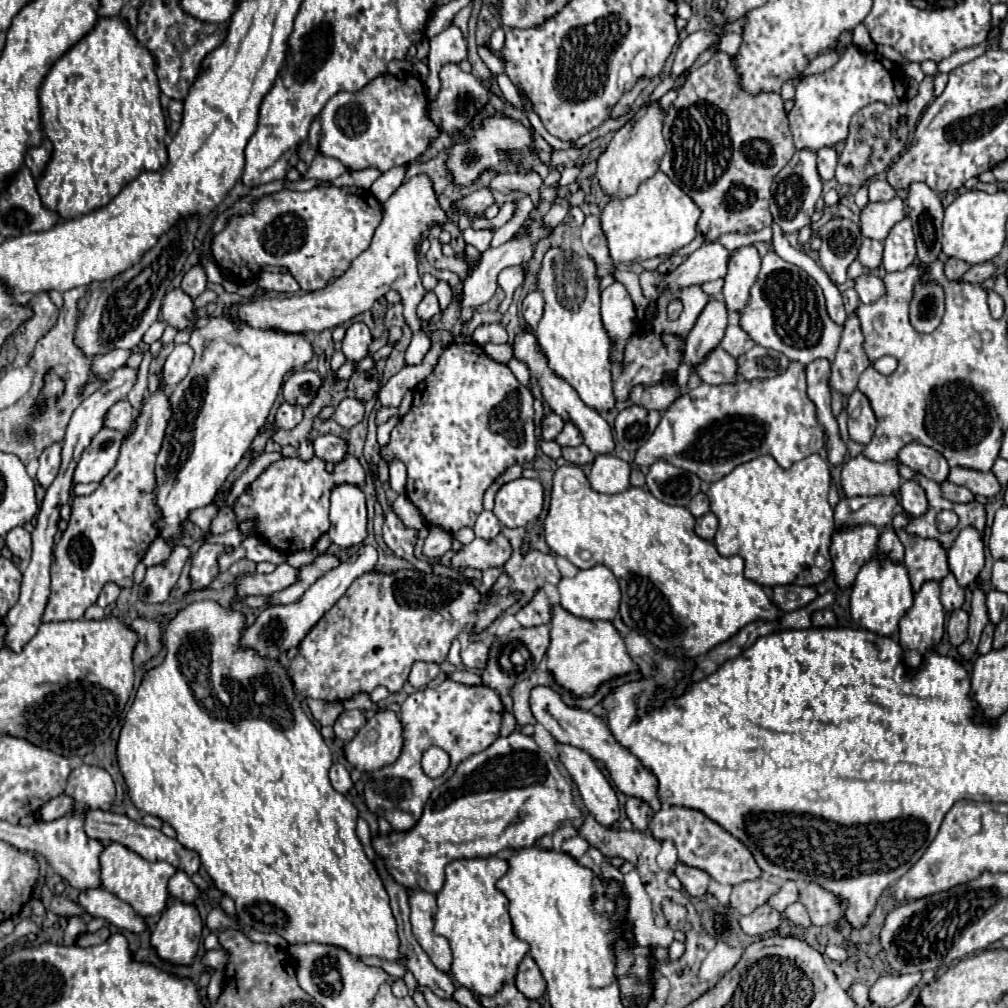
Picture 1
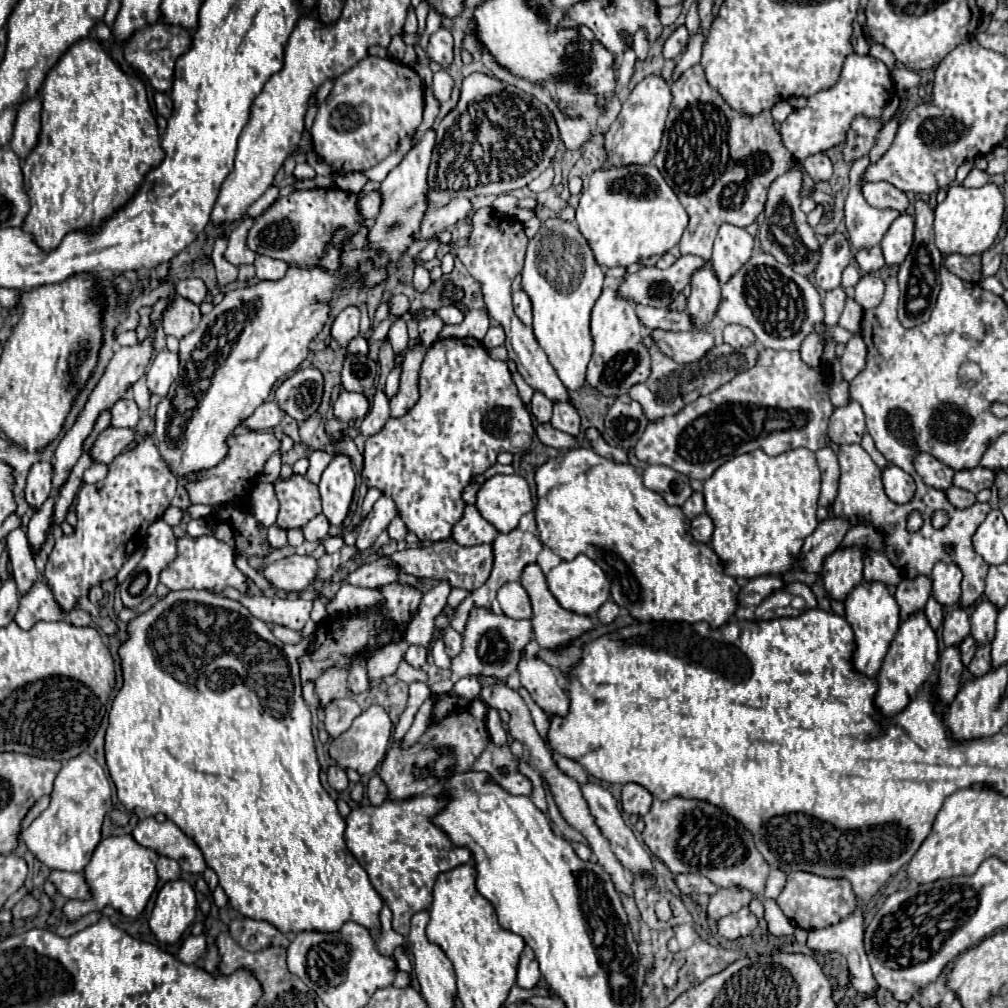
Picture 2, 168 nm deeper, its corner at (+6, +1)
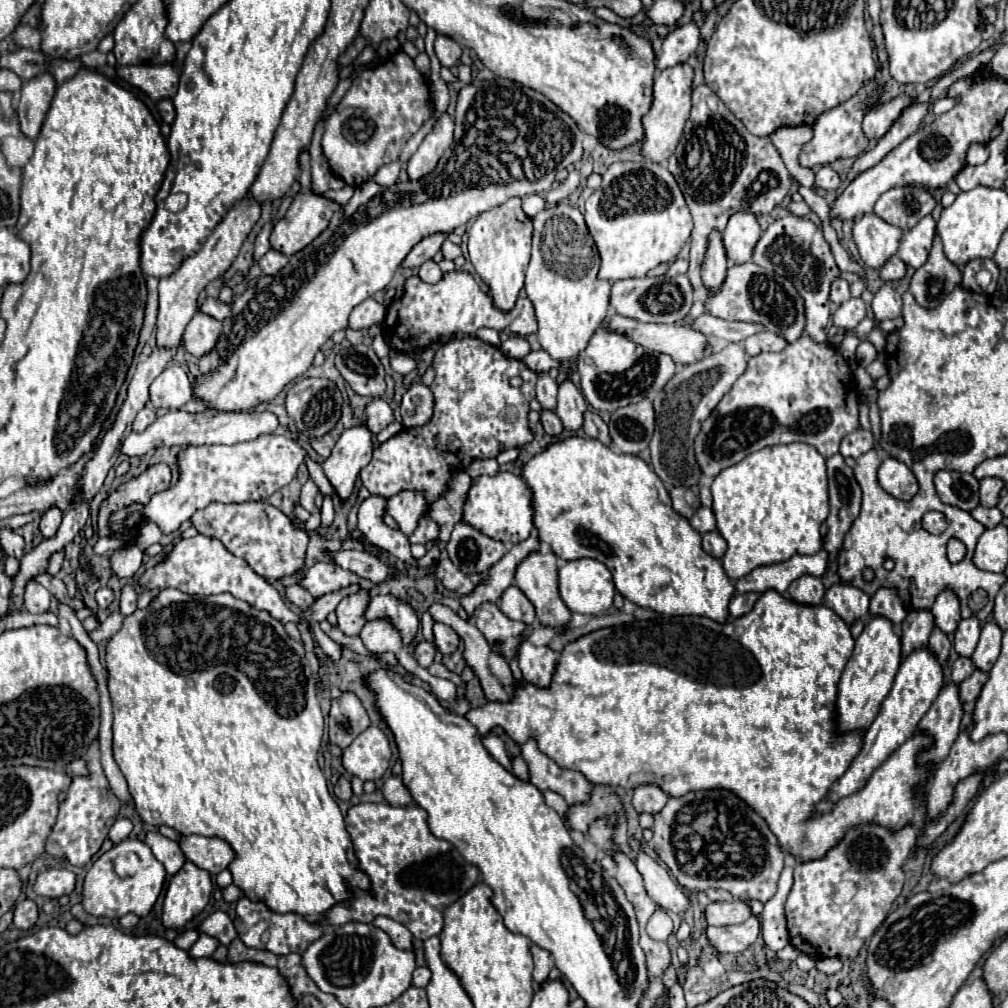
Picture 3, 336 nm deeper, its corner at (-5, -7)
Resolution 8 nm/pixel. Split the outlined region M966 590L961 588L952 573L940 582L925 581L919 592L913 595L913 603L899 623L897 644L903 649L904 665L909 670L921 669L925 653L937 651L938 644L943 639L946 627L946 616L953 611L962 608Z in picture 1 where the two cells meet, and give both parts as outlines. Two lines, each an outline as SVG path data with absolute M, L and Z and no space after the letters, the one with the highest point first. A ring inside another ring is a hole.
M952 573L940 582L940 602L946 615L962 608L966 590L961 588Z
M925 581L919 592L913 595L913 603L899 623L897 644L903 649L904 665L909 670L921 669L925 653L937 651L946 627L946 613L940 602L940 583Z

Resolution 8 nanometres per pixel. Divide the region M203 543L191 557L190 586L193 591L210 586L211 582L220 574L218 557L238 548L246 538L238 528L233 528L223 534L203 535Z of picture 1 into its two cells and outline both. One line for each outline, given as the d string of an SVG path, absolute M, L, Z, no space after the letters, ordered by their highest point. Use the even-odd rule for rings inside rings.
M233 528L230 531L227 531L223 534L212 534L209 533L208 535L203 535L205 538L205 543L211 544L224 544L224 546L230 546L233 548L238 548L240 544L242 544L242 540L246 538L238 528Z
M203 543L191 557L190 586L193 591L210 586L211 582L220 574L218 557L233 550L230 546L216 543Z

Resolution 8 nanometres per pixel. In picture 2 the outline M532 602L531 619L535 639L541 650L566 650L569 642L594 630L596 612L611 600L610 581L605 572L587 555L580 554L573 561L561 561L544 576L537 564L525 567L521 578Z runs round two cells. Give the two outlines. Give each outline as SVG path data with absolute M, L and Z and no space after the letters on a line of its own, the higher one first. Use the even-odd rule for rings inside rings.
M580 554L573 561L561 561L546 575L548 589L559 606L574 614L595 617L596 612L611 600L610 581L605 572L587 555Z
M537 564L525 567L521 578L522 586L526 588L532 602L533 617L531 619L535 639L541 650L562 651L566 650L569 642L579 639L580 636L594 630L597 626L596 619L591 616L574 614L559 606L558 601L548 589L546 576Z

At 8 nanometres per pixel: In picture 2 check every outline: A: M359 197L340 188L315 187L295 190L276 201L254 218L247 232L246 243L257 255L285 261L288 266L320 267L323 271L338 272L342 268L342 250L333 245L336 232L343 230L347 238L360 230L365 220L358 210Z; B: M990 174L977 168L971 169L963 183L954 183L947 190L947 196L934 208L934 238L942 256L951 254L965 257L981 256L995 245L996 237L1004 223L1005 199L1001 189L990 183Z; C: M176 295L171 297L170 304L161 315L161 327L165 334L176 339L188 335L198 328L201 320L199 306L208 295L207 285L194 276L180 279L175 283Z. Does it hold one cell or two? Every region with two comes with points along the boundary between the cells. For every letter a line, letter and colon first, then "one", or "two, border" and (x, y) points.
A: one
B: two, border (989, 182), (984, 186), (978, 187), (967, 187), (961, 184)
C: two, border (176, 295), (188, 298), (199, 305)

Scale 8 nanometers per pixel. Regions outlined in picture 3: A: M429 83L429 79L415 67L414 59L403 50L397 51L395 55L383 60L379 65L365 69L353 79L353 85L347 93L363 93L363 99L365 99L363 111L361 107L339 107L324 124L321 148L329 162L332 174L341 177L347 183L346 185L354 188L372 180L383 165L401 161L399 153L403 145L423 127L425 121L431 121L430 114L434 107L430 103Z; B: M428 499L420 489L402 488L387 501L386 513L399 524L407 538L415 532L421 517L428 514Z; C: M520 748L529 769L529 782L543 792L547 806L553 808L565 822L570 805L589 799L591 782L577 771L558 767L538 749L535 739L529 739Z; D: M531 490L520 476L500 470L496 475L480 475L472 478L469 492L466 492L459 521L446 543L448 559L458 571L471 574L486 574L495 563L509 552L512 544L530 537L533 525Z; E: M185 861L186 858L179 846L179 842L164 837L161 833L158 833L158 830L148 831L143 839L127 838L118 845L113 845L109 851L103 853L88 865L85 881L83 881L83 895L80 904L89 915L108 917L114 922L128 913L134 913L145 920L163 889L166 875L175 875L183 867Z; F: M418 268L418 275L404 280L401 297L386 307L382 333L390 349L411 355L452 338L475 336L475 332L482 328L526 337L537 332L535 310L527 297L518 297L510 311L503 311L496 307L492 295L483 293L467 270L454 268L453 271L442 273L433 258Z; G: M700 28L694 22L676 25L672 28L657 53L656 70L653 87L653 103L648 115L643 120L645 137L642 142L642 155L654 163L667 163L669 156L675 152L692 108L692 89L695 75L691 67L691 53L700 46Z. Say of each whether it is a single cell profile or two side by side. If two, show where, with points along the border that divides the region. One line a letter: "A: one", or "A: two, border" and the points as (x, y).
A: one
B: one
C: two, border (542, 791), (548, 788), (558, 793), (569, 805)
D: two, border (462, 521), (476, 528), (481, 533), (491, 538), (502, 540), (510, 545)
E: two, border (143, 839), (152, 854), (168, 873)
F: two, border (443, 273), (436, 282), (431, 283), (425, 282), (417, 276)
G: two, border (690, 61), (685, 59), (657, 71)

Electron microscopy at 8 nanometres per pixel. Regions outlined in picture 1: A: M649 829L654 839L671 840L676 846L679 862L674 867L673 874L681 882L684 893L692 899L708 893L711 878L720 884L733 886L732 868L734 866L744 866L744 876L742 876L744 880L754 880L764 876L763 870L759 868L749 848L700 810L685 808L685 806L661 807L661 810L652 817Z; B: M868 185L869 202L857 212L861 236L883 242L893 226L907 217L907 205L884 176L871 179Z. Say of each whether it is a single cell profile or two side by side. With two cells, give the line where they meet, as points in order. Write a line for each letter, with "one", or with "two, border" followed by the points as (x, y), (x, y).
A: two, border (679, 862), (681, 861), (692, 867), (703, 869), (711, 877)
B: two, border (897, 197), (887, 200), (869, 201)

